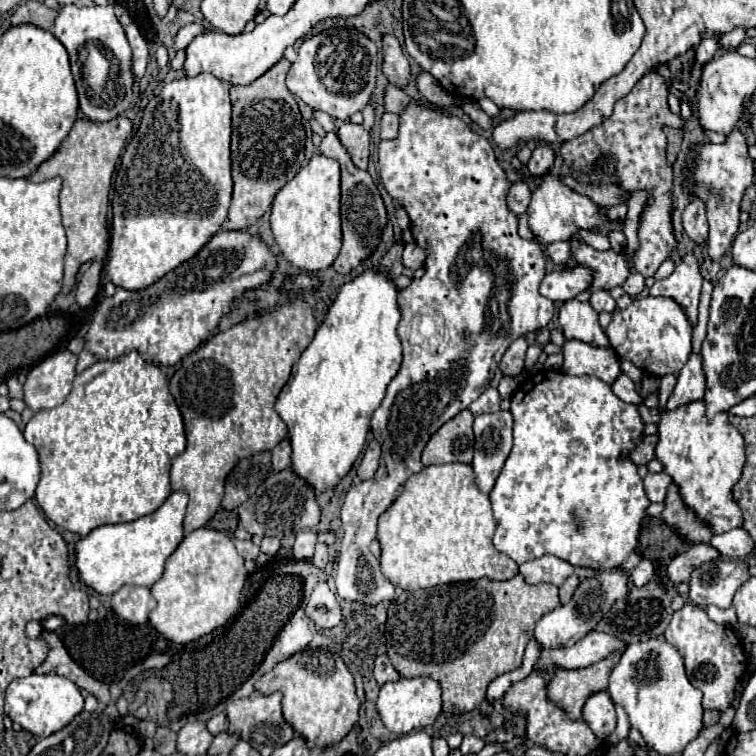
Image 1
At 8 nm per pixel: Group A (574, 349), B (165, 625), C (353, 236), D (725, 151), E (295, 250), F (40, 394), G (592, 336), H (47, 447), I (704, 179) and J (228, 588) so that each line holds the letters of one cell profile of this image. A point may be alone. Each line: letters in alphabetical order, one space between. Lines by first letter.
A
B J
C
D I
E
F
G
H

